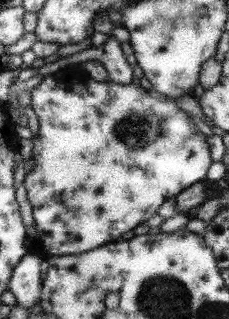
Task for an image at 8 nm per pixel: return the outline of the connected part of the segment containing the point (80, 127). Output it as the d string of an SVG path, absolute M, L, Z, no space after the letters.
M65 68L45 75L33 89L30 89L30 107L37 116L38 131L34 138L30 138L32 139L32 156L30 157L32 167L29 173L25 173L25 177L23 177L23 188L25 188L27 200L31 205L32 227L37 232L35 242L43 248L44 257L73 256L83 253L87 249L118 241L124 232L145 223L155 215L168 198L175 197L179 192L183 192L183 189L206 180L206 173L212 164L211 158L209 158L209 147L205 142L206 137L197 130L189 119L189 115L175 106L174 100L175 98L157 93L144 83L140 86L134 86L131 83L119 85L109 79L98 82L92 80L85 72L81 72L79 77L70 76Z

